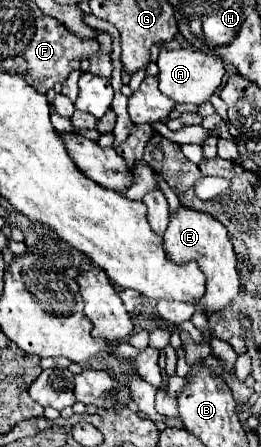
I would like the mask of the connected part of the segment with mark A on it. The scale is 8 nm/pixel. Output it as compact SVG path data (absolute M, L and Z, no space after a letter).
M182 48L182 50L162 50L158 56L158 68L160 68L160 90L180 102L180 104L204 104L210 100L210 96L218 90L218 86L222 84L222 76L226 72L222 58L216 58L212 54L202 54L202 52L194 52L190 48Z

